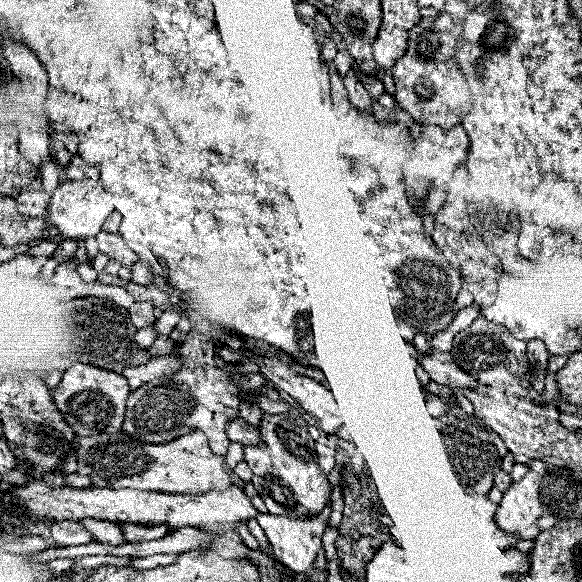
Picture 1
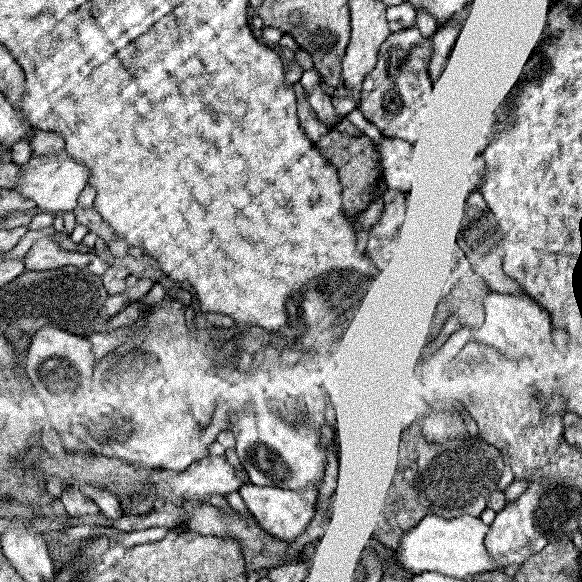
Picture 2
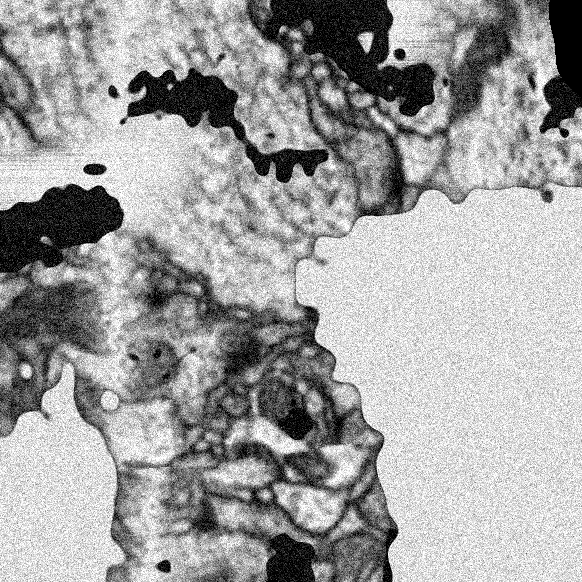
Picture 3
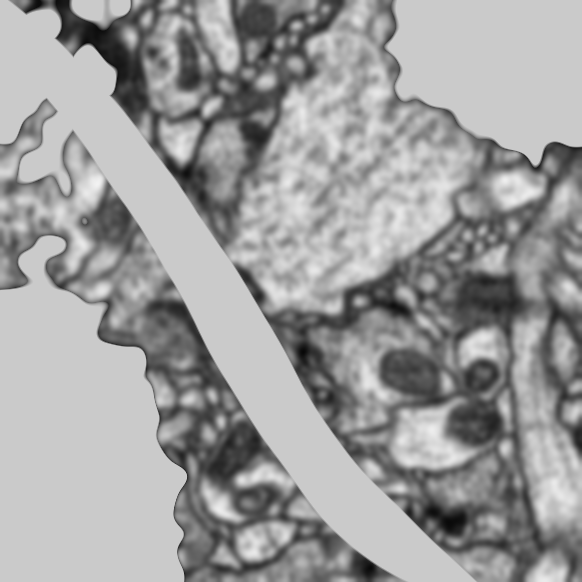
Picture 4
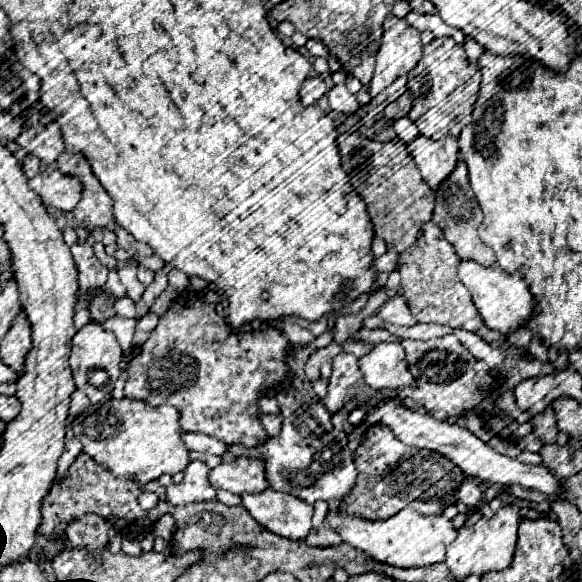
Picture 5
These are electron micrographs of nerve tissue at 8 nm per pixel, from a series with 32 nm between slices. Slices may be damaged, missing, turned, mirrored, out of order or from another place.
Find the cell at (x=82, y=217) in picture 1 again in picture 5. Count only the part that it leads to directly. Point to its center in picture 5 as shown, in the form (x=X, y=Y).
(x=60, y=192)

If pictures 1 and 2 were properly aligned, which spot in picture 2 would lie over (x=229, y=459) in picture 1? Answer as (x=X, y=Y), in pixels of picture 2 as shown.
(x=213, y=427)

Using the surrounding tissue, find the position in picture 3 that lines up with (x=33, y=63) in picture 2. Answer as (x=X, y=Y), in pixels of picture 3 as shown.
(x=43, y=79)

